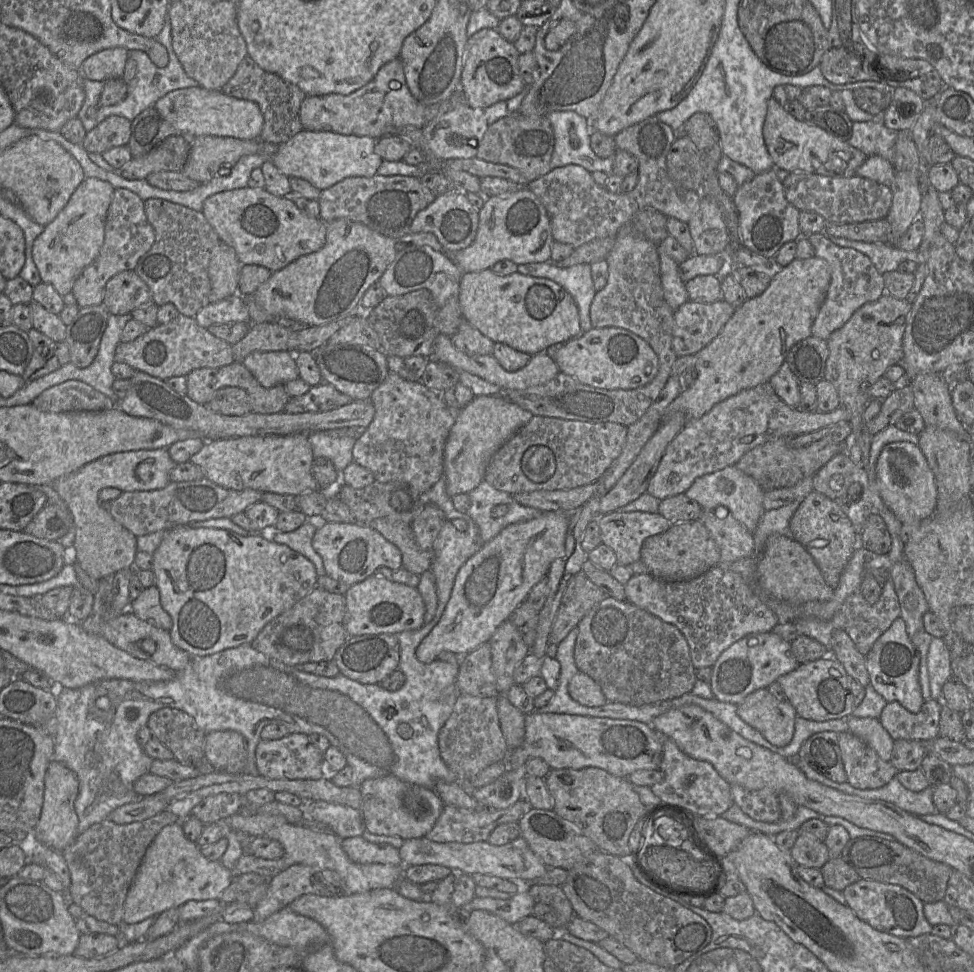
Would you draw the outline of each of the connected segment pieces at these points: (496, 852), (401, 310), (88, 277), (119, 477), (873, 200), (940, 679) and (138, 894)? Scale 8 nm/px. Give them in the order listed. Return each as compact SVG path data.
M519 836L517 839L500 846L491 845L488 841L479 841L469 844L459 842L438 843L426 837L404 840L399 849L403 866L437 864L450 868L456 873L485 874L514 880L522 886L537 883L548 869L546 864L528 846L526 840Z
M426 289L400 296L386 295L377 306L365 312L365 318L379 337L380 350L387 356L398 356L402 359L410 356L429 359L434 339L439 334L452 337L464 320L458 297L450 298L443 307L439 307Z
M115 188L107 212L105 236L97 258L87 266L76 279L72 293L80 308L103 303L107 282L116 274L135 270L139 259L148 252L155 241L153 227L148 222L144 201L134 192L125 188Z
M167 448L125 451L100 457L51 483L74 520L75 540L70 548L73 563L78 564L89 576L97 580L114 575L123 569L135 569L134 560L138 552L137 537L116 521L110 512L101 505L99 493L107 487L118 488L122 492L163 489L171 482L170 472L175 466L176 463L171 458Z
M790 172L782 181L786 200L799 211L815 212L827 223L851 224L875 221L887 216L892 204L890 186L854 175L824 176L808 172Z
M933 637L928 654L927 667L932 700L942 701L942 687L951 677L951 654L942 638Z
M182 823L169 824L146 850L128 890L122 921L135 924L170 908L179 908L189 900L219 899L234 877L219 860L211 861L202 855L197 843L186 838Z

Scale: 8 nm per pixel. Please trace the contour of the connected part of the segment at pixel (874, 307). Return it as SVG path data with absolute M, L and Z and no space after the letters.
M887 292L879 299L866 303L859 308L847 323L833 332L827 339L829 355L825 365L824 379L831 382L838 392L841 407L851 414L850 424L854 436L857 437L865 429L864 412L871 400L870 389L893 365L902 362L903 338L907 325L907 318L912 309L912 303L907 299L897 299Z

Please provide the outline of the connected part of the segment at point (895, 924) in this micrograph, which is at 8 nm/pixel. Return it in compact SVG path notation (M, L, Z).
M860 879L843 891L848 905L859 919L874 929L902 939L930 934L933 926L924 915L924 902L900 885Z

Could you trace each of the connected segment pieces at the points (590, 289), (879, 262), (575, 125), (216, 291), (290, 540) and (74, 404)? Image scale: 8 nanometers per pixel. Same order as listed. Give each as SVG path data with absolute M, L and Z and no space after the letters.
M551 261L542 263L528 263L518 265L517 272L527 276L552 280L563 287L572 296L578 307L581 328L580 333L574 338L579 338L584 333L592 329L590 320L590 306L596 291L594 289L593 280L591 277L591 264L577 264L571 267L561 268Z
M831 236L829 239L840 247L852 248L868 256L878 272L882 275L897 270L900 263L906 259L919 258L920 263L918 250L916 252L905 251L889 243L861 242L842 237Z
M574 111L550 112L547 119L551 122L555 147L551 158L551 168L574 164L587 171L601 171L611 174L614 156L598 157L590 146L590 121Z
M220 242L214 248L208 269L212 286L209 303L216 303L238 294L241 266L232 247Z
M306 521L303 525L292 532L280 532L273 527L273 541L283 544L292 550L302 554L309 559L315 566L317 575L325 576L322 557L314 550L312 546L312 538L317 531L317 527Z
M68 380L38 395L33 406L44 412L103 411L117 403L81 380Z

